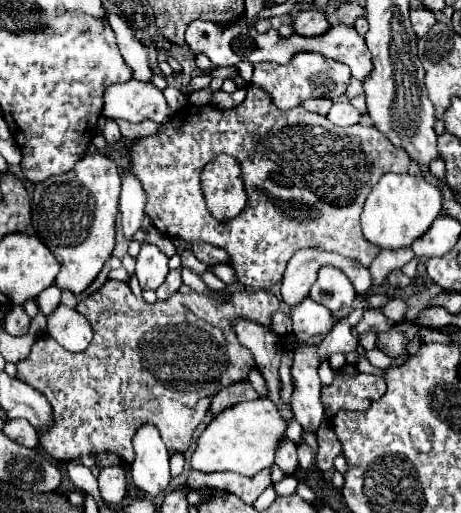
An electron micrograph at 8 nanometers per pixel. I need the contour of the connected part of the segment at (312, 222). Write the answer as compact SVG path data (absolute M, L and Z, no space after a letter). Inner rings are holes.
M255 84L247 86L247 98L235 108L221 110L211 104L187 104L175 112L169 122L161 124L157 134L133 138L125 144L129 144L129 172L141 182L147 194L145 212L155 228L165 236L179 236L187 242L203 240L225 248L231 256L229 264L235 268L239 282L265 290L283 278L283 270L289 258L303 248L335 252L345 258L353 258L363 266L369 266L381 248L363 236L359 222L363 202L373 184L379 182L385 172L407 172L407 166L411 162L407 152L403 148L395 148L373 124L337 128L335 124L329 124L325 116L311 114L301 106L279 110L273 104L269 92ZM219 152L231 154L241 162L245 190L249 196L245 212L225 224L219 224L213 220L213 216L209 216L199 184L203 166Z

